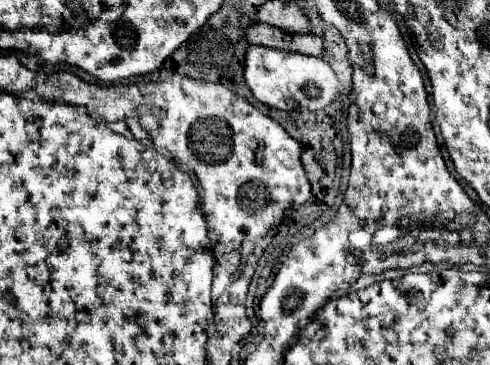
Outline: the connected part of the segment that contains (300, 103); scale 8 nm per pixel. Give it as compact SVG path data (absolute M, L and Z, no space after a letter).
M251 45L245 55L245 81L255 99L283 111L321 111L339 97L339 81L325 59Z

